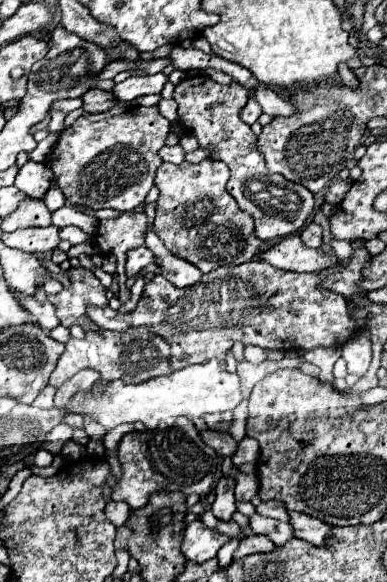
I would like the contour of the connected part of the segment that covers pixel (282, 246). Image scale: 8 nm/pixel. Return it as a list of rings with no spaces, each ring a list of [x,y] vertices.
[[[292,235],[292,237],[278,241],[276,245],[260,253],[258,257],[278,269],[296,271],[296,273],[314,273],[314,271],[322,271],[338,263],[338,257],[334,253],[326,255],[322,253],[322,249],[306,247],[300,235]]]

